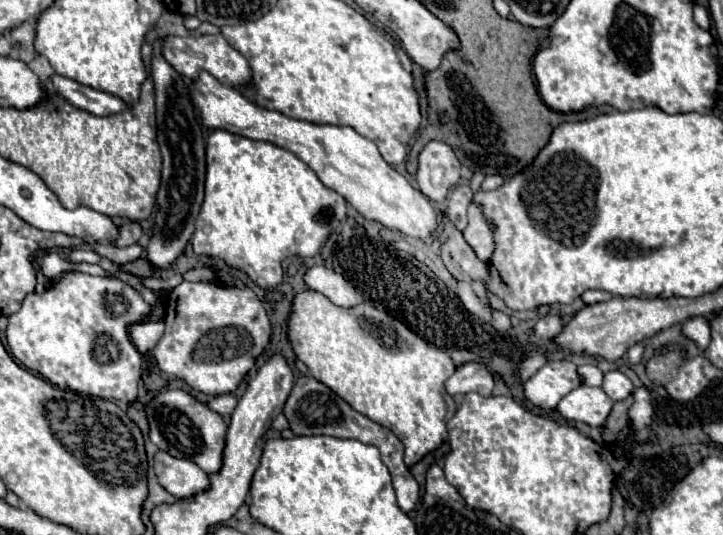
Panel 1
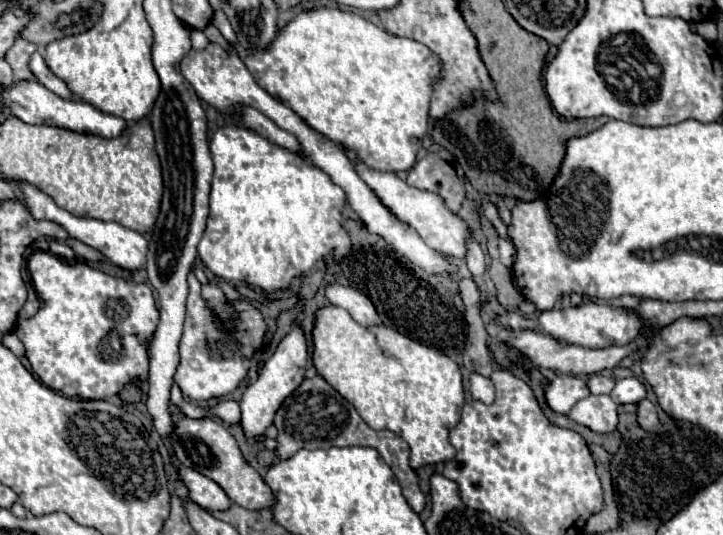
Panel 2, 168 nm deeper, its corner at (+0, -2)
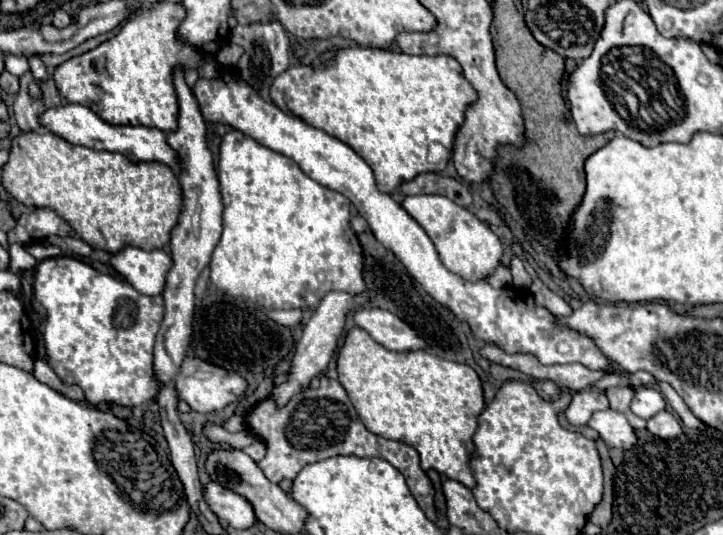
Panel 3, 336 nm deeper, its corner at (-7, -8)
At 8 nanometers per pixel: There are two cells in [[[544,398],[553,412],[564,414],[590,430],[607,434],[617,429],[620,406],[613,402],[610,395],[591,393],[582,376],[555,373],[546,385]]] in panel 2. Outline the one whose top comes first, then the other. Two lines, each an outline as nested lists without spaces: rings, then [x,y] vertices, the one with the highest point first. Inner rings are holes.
[[[558,374],[548,381],[544,390],[547,405],[557,414],[567,415],[577,401],[592,394],[585,378],[572,374]]]
[[[589,394],[577,401],[566,416],[590,430],[600,434],[616,431],[620,406],[610,395]]]

